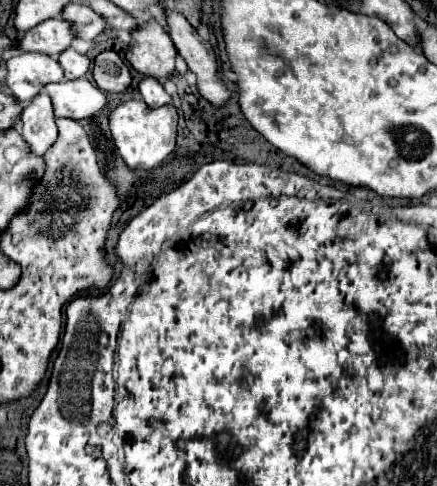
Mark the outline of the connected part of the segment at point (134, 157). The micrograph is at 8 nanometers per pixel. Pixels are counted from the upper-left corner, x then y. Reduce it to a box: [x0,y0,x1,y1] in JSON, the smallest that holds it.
[110,78,178,170]

